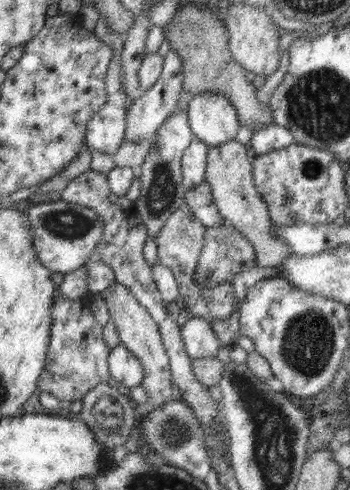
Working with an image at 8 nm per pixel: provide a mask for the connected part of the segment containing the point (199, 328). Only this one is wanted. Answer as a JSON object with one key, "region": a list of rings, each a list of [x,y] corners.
{"region":[[[191,316],[181,328],[181,335],[188,356],[192,359],[216,357],[221,343],[211,323],[200,316]]]}

